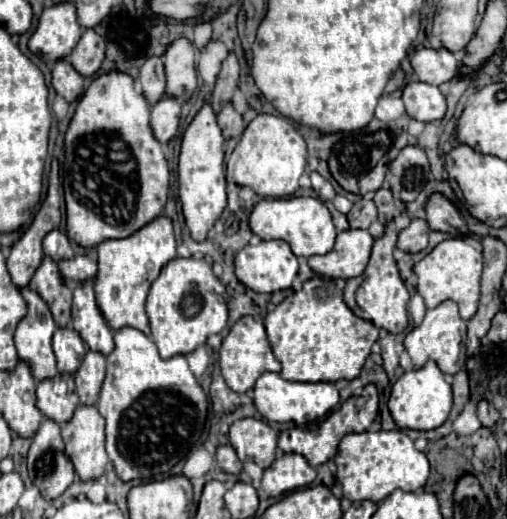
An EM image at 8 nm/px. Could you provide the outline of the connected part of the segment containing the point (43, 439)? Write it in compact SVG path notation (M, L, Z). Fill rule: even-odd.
M50 419L42 421L32 439L26 465L32 483L40 489L46 501L60 497L70 487L76 473L68 455L64 453L64 441L60 437L58 423Z

